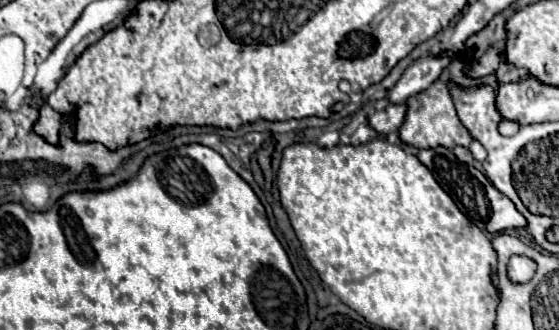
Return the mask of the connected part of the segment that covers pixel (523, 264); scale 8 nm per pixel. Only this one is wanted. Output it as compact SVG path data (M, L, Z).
M515 255L509 261L509 275L517 283L527 283L527 279L531 279L531 275L535 275L535 263L527 257L517 257Z

